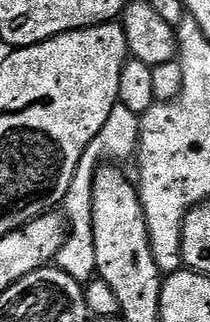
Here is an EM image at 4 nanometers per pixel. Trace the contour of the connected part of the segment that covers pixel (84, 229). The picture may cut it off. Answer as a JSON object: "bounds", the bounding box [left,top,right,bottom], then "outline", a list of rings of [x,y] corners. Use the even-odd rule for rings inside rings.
{"bounds":[55,103,140,283],"outline":[[[119,103],[112,106],[110,111],[110,119],[106,119],[106,123],[102,127],[102,131],[88,145],[84,157],[80,160],[80,166],[76,168],[74,179],[70,183],[68,192],[64,194],[62,202],[62,213],[66,218],[70,232],[68,240],[64,242],[64,246],[60,248],[57,254],[55,264],[63,273],[70,274],[75,281],[88,283],[93,280],[94,274],[97,272],[95,263],[95,247],[94,235],[92,234],[92,217],[91,217],[91,197],[92,197],[92,181],[98,170],[99,162],[103,157],[124,157],[128,152],[137,148],[140,139],[140,122],[138,117],[132,121],[134,111],[124,113],[124,105]]]}

